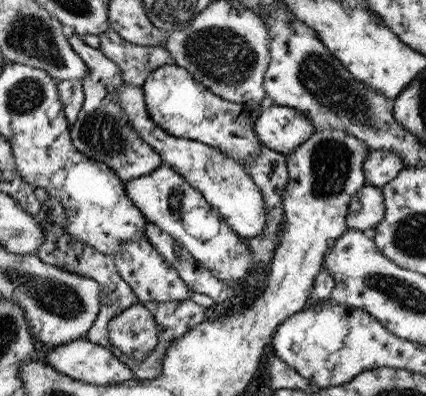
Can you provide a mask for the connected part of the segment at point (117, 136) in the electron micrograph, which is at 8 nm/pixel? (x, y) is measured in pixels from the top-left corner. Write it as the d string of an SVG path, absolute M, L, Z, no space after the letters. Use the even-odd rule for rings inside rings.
M63 26L63 29L66 31L66 38L75 54L78 54L79 58L83 59L83 63L89 67L87 76L80 83L81 91L83 91L81 110L77 112L75 122L69 126L71 144L77 151L87 155L89 159L107 165L107 168L113 171L123 183L127 179L149 174L162 163L159 154L123 118L123 110L115 102L119 85L122 82L122 73L98 48L88 46L70 28Z

